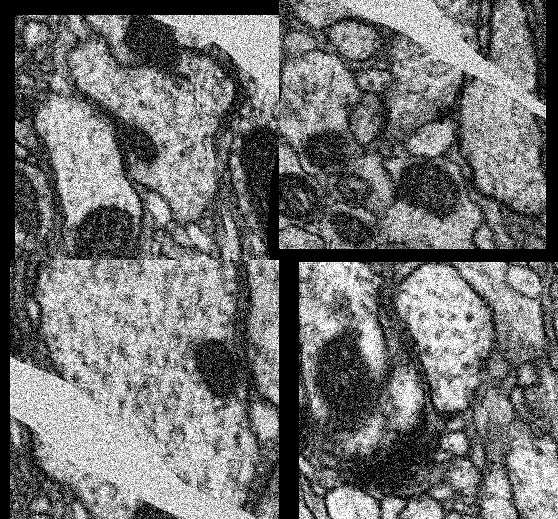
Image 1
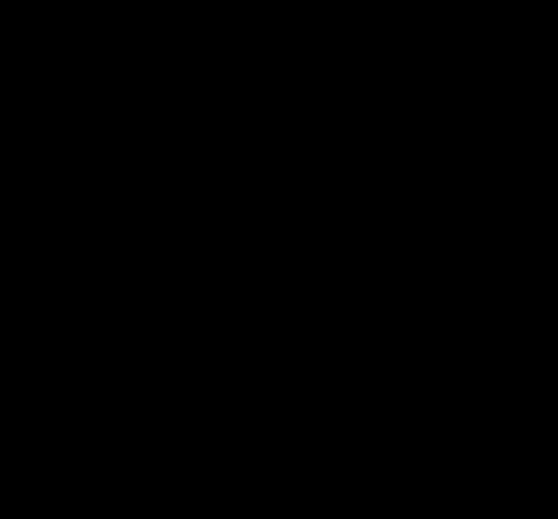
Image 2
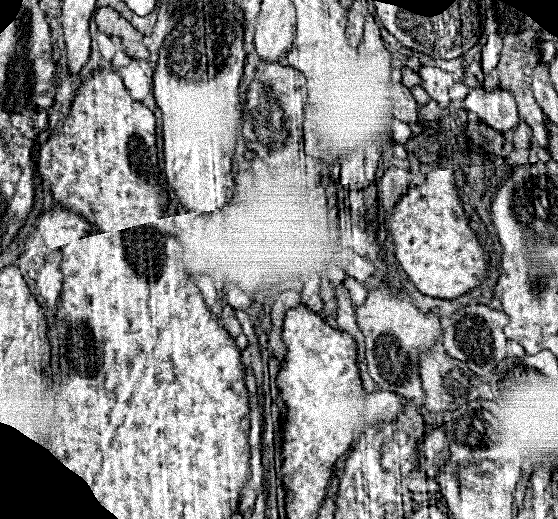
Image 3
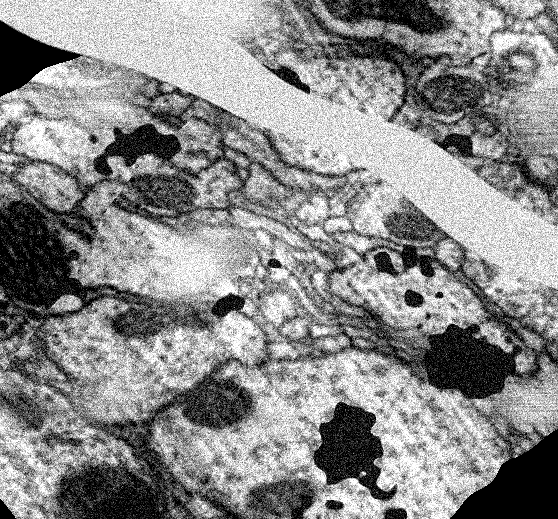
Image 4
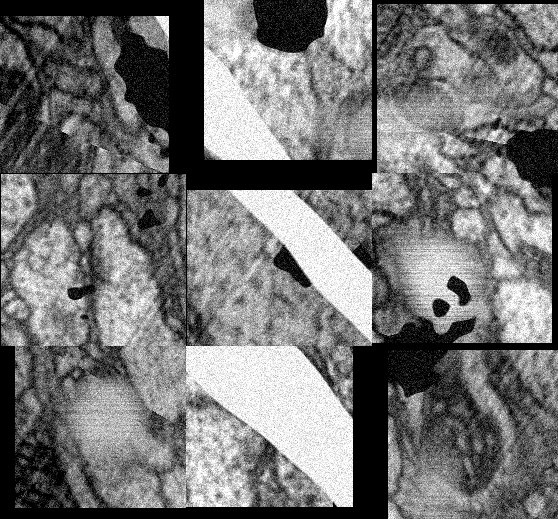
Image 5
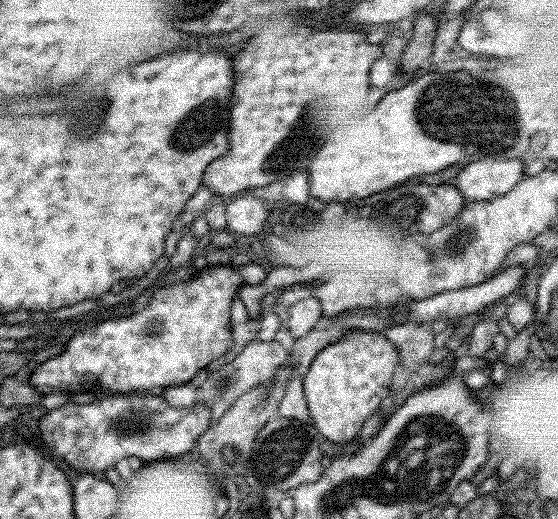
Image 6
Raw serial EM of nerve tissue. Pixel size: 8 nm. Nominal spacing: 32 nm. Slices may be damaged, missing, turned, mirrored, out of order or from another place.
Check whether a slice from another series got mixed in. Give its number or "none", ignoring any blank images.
none

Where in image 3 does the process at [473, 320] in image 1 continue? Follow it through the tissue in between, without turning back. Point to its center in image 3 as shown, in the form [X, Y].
[433, 245]

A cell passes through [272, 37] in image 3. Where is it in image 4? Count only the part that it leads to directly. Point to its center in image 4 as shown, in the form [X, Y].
[56, 189]

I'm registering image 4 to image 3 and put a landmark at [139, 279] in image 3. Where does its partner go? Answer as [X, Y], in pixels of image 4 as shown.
[237, 418]

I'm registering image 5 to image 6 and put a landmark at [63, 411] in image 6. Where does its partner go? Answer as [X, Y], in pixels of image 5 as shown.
[70, 243]

